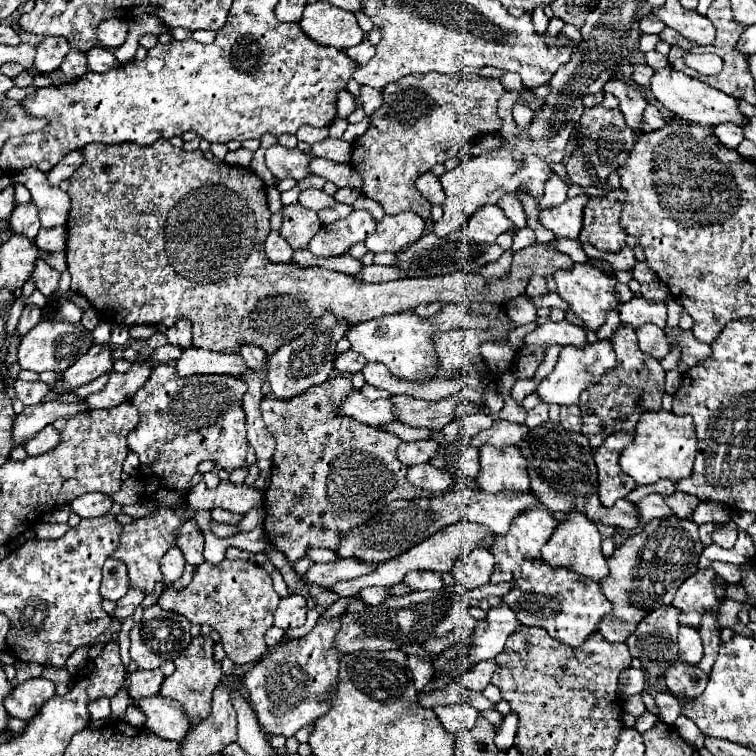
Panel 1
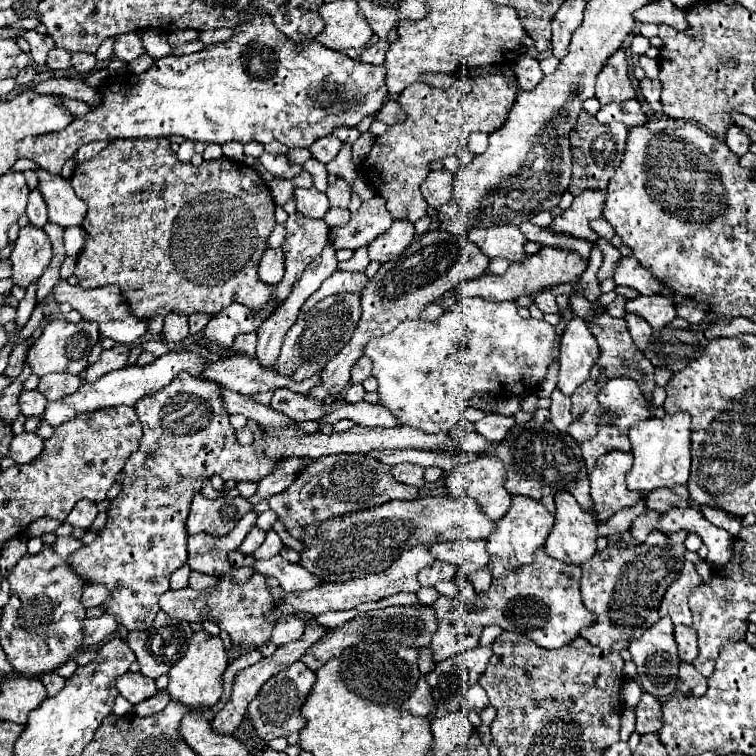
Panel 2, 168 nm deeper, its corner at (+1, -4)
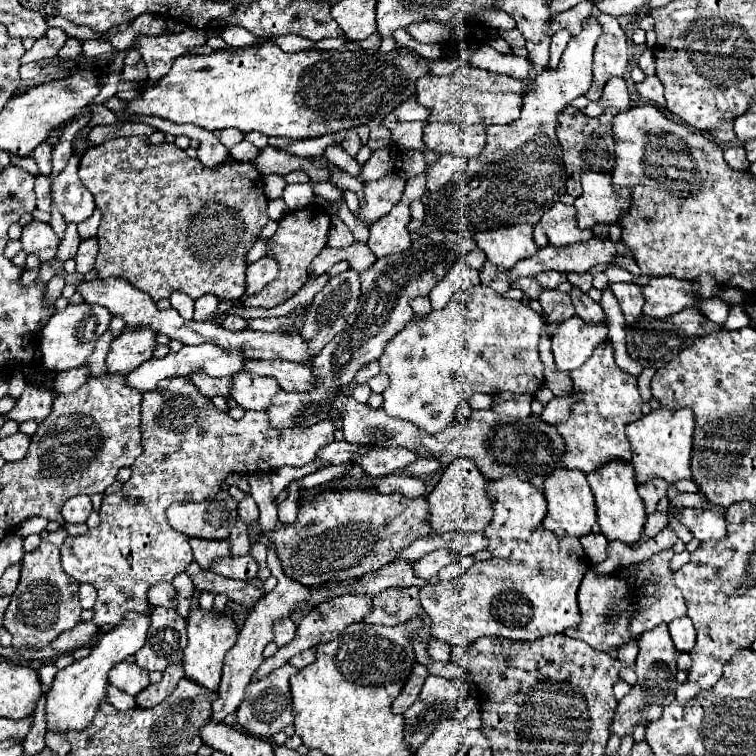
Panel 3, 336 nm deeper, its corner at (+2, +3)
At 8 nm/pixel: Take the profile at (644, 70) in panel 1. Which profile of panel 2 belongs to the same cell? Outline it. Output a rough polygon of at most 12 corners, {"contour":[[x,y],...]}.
{"contour":[[640,80],[640,92],[654,112],[662,112],[660,80]]}

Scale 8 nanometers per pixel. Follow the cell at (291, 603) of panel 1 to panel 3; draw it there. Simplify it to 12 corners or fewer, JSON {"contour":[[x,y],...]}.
{"contour":[[291,619],[275,621],[275,645],[283,647],[295,637]]}

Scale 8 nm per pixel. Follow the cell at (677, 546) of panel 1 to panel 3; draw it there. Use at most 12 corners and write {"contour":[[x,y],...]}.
{"contour":[[591,565],[579,587],[579,627],[565,635],[599,651],[633,639],[633,581]]}

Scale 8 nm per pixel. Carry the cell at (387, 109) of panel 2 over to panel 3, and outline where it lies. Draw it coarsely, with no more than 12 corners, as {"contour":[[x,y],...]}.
{"contour":[[415,99],[403,101],[393,115],[399,121],[425,121],[429,111]]}

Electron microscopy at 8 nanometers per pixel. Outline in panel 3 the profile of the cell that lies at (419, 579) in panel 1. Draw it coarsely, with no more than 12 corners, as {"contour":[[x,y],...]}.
{"contour":[[433,551],[415,563],[415,575],[431,579],[457,559],[451,551]]}

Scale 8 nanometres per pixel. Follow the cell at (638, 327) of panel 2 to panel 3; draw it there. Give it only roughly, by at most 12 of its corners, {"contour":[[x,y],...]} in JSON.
{"contour":[[613,283],[627,325],[641,317],[645,303],[635,283]]}

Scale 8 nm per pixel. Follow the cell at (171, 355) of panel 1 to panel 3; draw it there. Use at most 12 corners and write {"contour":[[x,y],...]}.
{"contour":[[309,205],[279,219],[267,243],[279,277],[245,301],[275,307],[307,283],[331,217]]}

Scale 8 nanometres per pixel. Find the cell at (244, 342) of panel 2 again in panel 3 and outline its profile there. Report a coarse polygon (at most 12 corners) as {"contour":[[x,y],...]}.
{"contour":[[227,315],[221,325],[229,331],[249,327],[249,321],[237,315]]}

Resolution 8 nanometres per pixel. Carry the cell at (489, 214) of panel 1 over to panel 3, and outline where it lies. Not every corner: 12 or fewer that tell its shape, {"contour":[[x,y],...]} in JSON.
{"contour":[[531,225],[475,233],[487,259],[503,269],[537,253]]}

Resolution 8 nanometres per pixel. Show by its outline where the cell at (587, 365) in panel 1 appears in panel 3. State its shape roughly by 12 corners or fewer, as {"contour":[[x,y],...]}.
{"contour":[[577,315],[551,337],[557,369],[579,369],[605,339],[607,325]]}

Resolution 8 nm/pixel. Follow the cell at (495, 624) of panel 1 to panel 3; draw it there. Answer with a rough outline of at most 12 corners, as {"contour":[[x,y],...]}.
{"contour":[[429,675],[419,699],[403,713],[405,741],[417,751],[469,685]]}

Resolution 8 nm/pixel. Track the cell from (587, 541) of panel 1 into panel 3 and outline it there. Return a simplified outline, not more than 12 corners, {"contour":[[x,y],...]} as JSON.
{"contour":[[585,473],[545,479],[543,527],[557,537],[589,535],[595,501]]}

